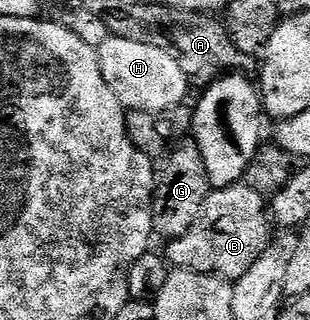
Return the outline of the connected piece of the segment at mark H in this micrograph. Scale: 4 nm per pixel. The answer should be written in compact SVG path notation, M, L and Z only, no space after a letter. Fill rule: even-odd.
M110 37L99 47L102 77L128 111L165 111L185 102L190 80L182 65L163 47Z

